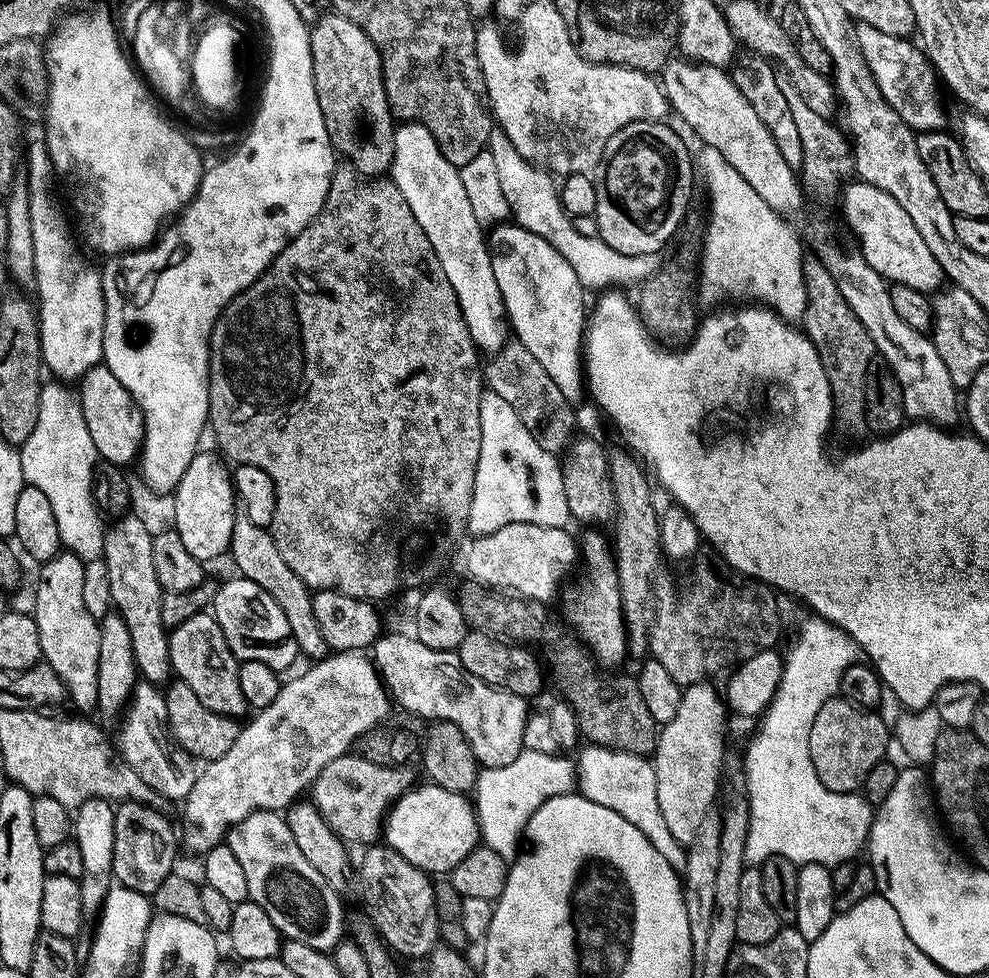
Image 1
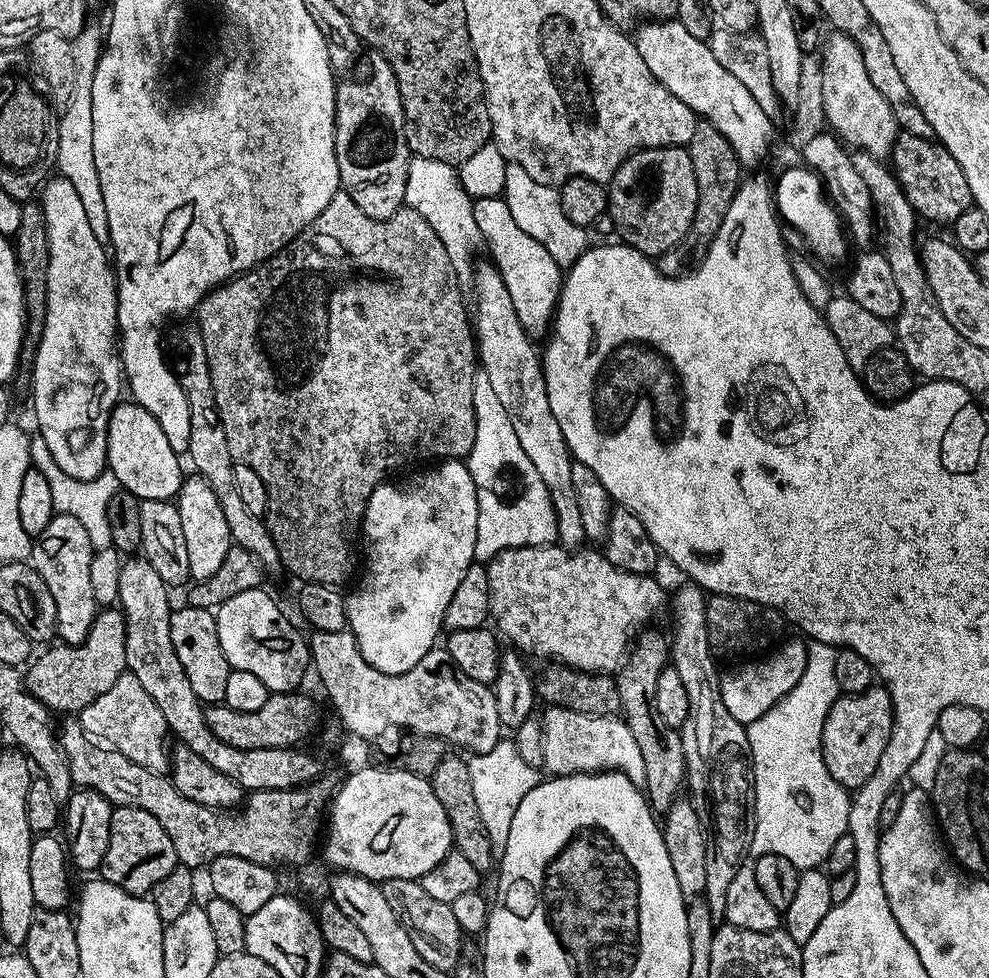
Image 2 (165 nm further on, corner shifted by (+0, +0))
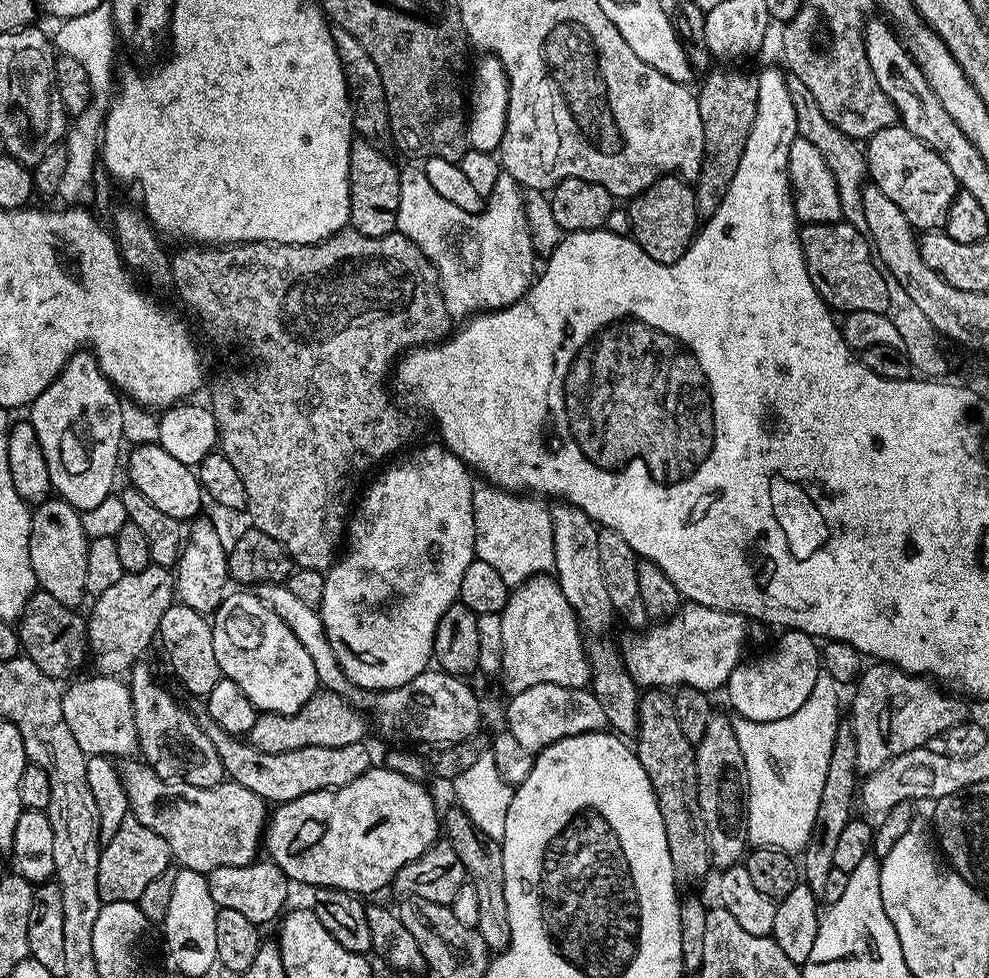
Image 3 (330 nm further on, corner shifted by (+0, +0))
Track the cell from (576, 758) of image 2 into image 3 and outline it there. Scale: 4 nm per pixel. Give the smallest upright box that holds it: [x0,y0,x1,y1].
[506,684,608,754]

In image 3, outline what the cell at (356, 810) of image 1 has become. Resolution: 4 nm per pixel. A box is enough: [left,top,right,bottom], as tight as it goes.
[119,758,270,874]

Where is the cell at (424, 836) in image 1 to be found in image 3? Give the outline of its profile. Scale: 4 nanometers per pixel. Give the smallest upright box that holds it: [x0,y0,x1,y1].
[266,766,442,894]

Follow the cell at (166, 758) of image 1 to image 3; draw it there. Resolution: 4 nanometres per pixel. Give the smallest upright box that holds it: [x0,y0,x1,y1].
[62,674,140,757]

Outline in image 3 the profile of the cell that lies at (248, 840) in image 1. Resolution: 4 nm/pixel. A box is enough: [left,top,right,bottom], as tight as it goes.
[126,662,225,788]

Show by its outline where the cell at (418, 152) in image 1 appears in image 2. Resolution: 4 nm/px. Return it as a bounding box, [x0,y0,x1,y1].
[474,263,586,550]

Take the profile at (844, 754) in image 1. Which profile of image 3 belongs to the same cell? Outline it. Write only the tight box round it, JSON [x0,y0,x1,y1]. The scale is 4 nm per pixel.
[850,662,969,773]

